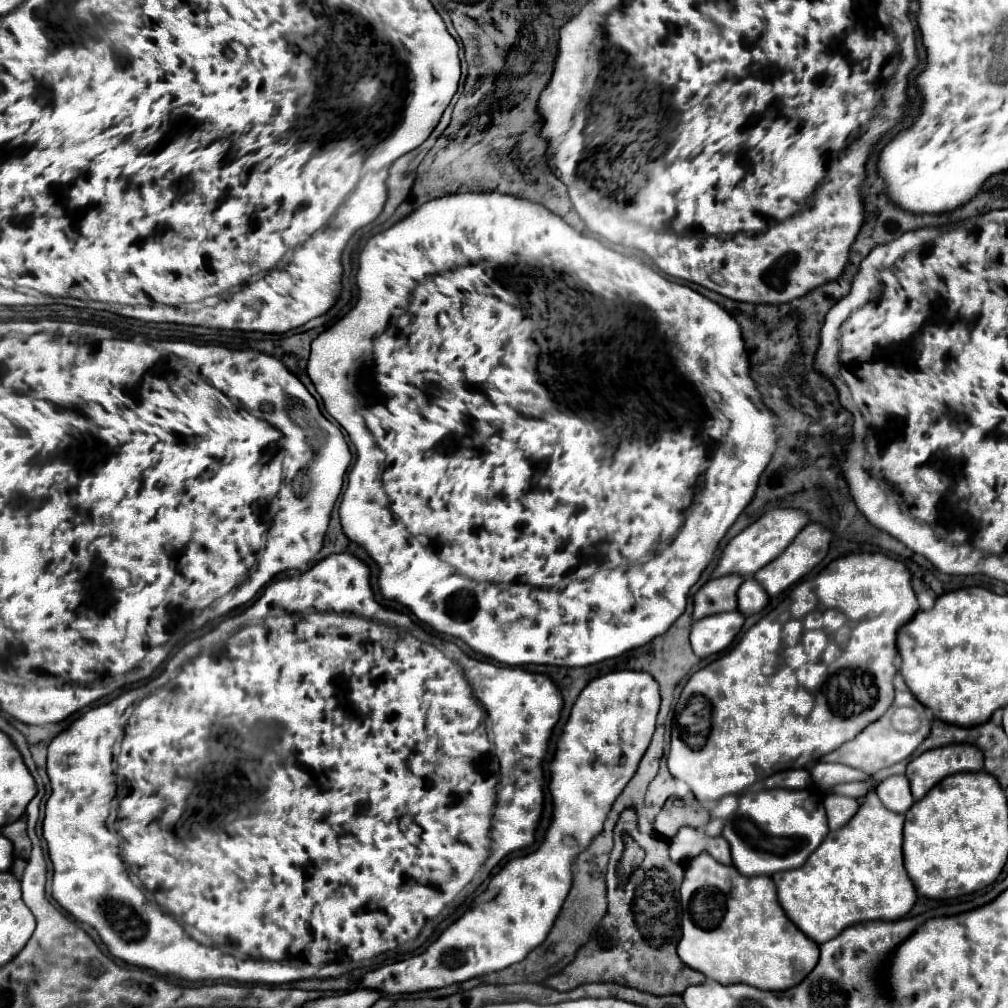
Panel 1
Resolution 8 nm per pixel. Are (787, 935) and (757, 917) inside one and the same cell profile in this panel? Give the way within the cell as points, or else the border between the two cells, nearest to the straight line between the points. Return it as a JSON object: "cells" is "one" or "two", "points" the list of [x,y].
{"cells":"one","points":[[760,929]]}

